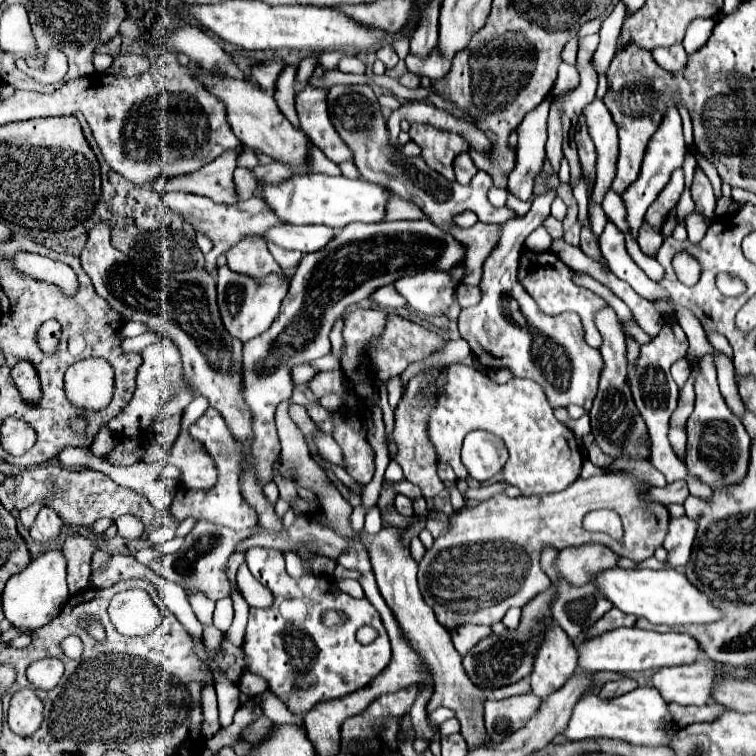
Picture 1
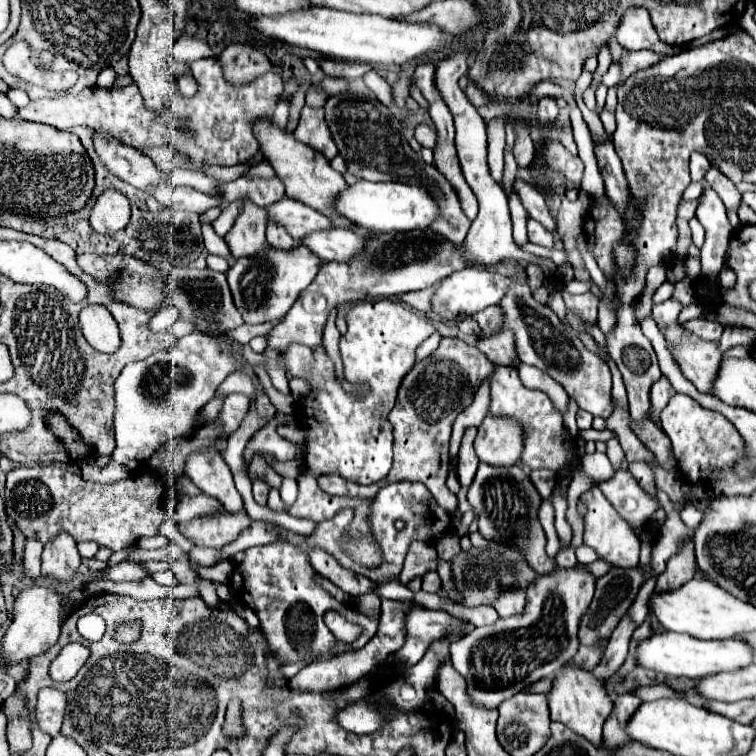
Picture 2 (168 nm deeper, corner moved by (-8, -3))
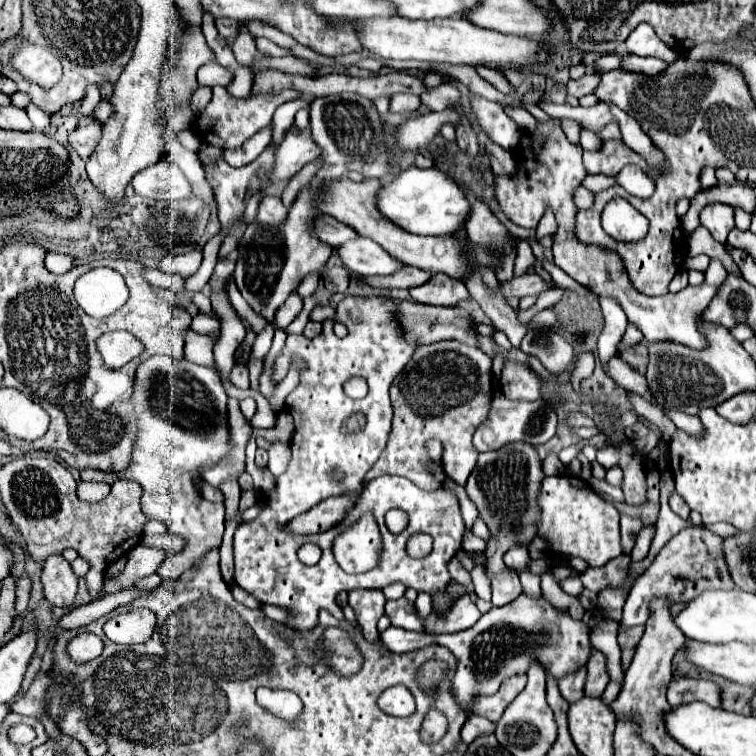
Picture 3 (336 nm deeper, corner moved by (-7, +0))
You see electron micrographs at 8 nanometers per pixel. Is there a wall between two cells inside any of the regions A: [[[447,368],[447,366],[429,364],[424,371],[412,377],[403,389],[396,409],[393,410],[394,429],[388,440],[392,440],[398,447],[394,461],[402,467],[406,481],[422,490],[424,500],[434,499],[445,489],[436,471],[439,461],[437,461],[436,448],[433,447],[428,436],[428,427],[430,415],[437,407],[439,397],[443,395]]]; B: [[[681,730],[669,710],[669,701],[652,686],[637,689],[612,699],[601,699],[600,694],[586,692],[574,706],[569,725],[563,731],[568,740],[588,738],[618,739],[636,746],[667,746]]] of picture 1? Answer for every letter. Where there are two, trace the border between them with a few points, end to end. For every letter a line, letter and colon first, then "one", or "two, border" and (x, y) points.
A: one
B: one

